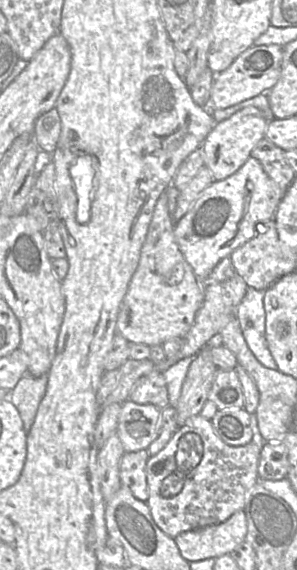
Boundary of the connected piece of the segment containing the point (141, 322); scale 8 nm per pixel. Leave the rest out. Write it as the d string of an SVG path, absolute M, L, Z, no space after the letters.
M163 192L154 207L137 268L120 306L116 329L130 344L163 345L172 338L184 338L190 331L204 301L198 282L181 253L174 236L174 221Z

